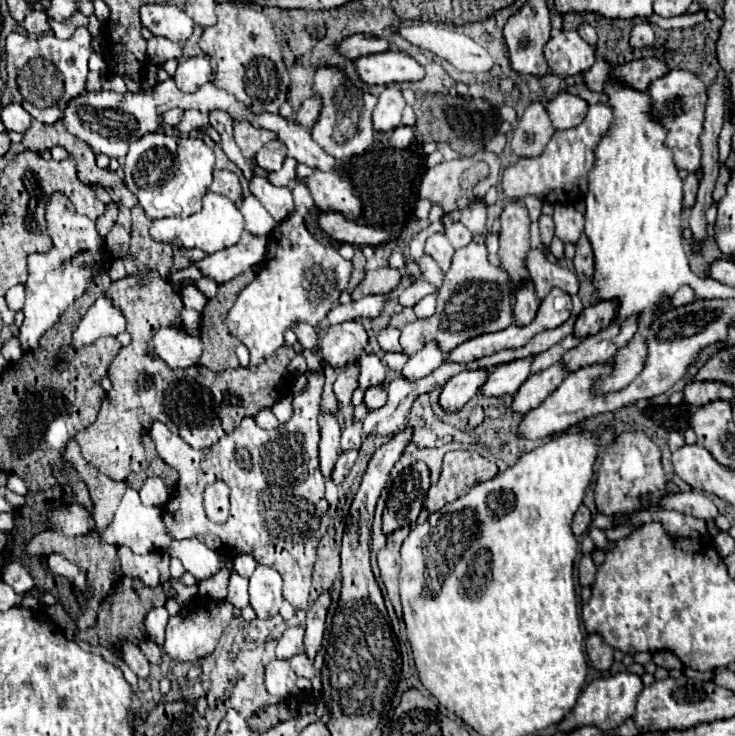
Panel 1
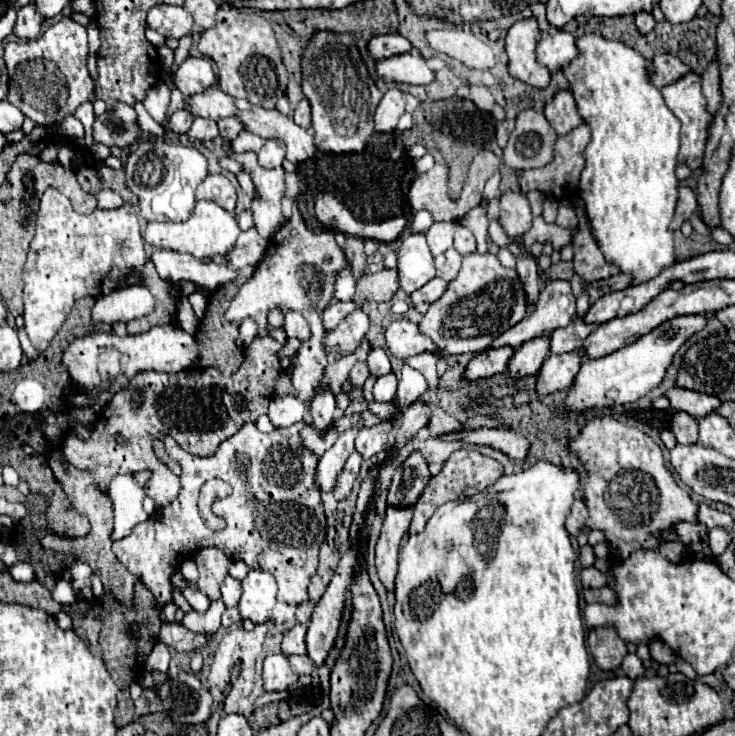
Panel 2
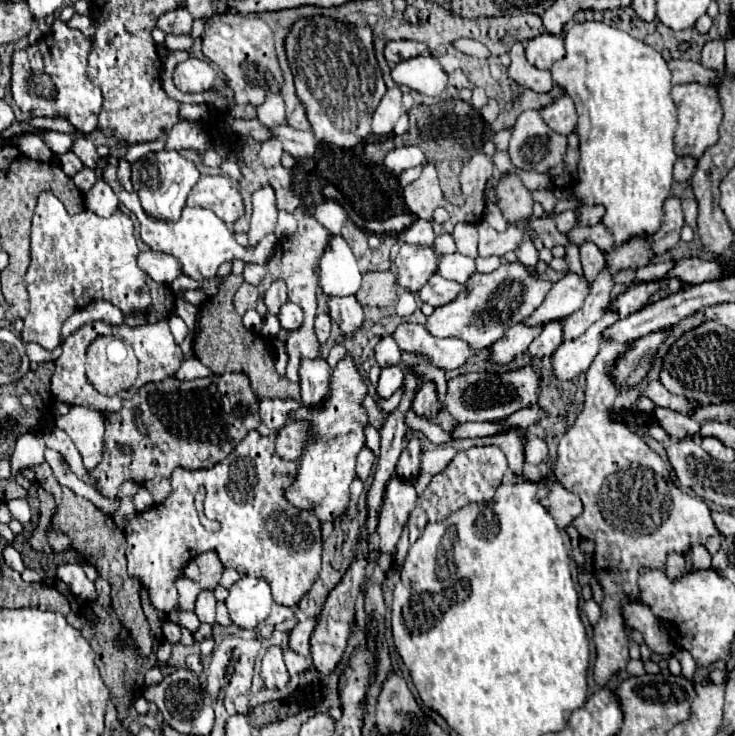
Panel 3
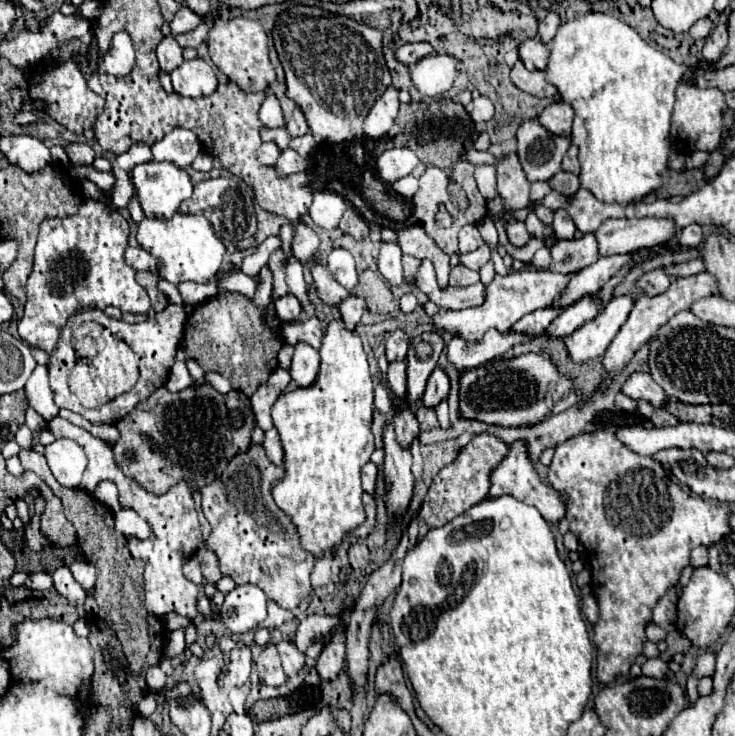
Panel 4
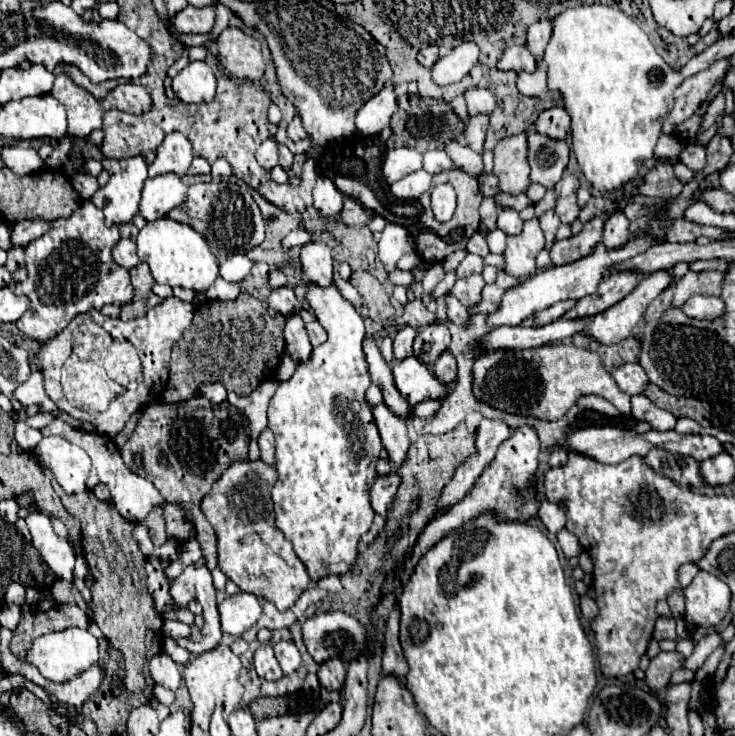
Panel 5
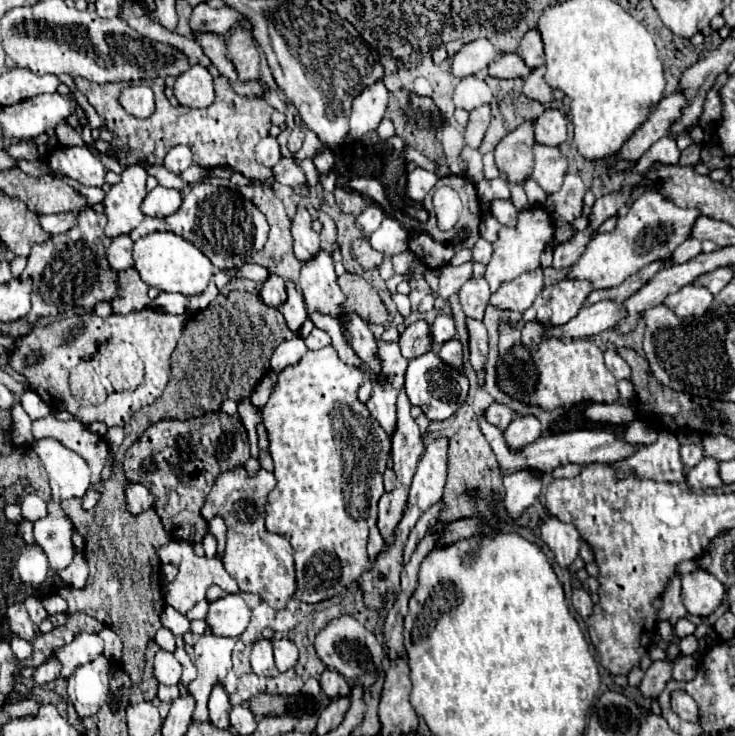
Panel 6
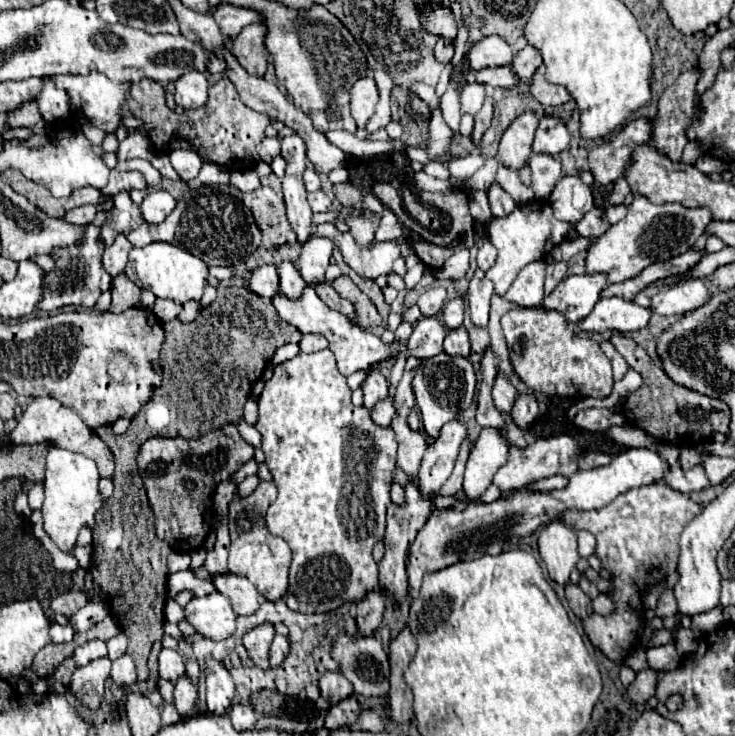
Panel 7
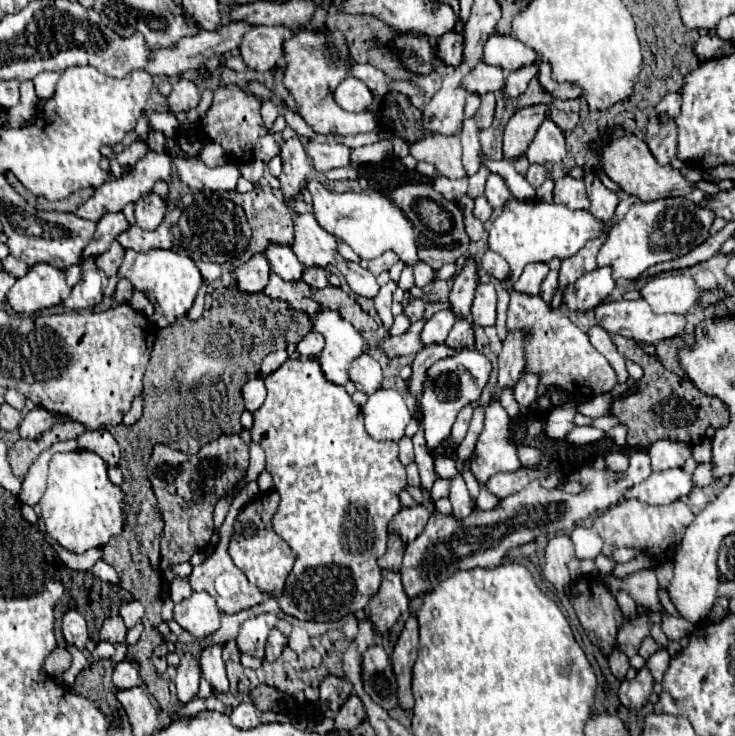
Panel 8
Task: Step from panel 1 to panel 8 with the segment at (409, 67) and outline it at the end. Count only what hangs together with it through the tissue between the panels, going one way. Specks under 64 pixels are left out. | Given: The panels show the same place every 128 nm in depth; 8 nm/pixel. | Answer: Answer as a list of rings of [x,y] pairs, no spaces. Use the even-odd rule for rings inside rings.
[[[492,34],[484,46],[484,62],[512,72],[512,70],[520,70],[524,66],[536,64],[538,54],[514,36]]]

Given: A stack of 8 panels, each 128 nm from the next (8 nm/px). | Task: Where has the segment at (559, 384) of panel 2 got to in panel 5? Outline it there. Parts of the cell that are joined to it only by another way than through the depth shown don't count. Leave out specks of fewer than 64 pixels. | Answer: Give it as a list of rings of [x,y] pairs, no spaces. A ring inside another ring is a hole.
[[[658,270],[652,274],[644,274],[644,280],[638,284],[638,288],[634,288],[634,292],[630,292],[630,296],[626,296],[626,300],[620,300],[618,304],[614,304],[614,308],[608,308],[606,312],[600,312],[594,316],[594,320],[590,322],[590,328],[586,328],[586,334],[590,334],[592,338],[596,338],[602,344],[616,344],[616,342],[632,336],[634,330],[640,326],[648,304],[656,296],[660,296],[660,292],[664,292],[670,284],[674,284],[672,270]]]

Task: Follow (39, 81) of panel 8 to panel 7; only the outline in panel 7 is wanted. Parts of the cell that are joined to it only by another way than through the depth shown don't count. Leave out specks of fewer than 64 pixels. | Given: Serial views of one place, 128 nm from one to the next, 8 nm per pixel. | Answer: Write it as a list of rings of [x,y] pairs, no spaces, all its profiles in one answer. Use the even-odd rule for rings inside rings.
[[[50,78],[44,80],[44,86],[42,86],[36,102],[38,102],[40,114],[44,116],[46,122],[62,120],[62,118],[66,118],[66,112],[70,112],[66,92],[58,90]]]

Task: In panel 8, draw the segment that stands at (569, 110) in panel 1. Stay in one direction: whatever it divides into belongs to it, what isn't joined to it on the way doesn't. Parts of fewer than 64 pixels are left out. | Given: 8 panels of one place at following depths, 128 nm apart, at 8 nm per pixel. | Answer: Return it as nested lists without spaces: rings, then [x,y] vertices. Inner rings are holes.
[[[544,120],[526,152],[526,158],[530,160],[530,164],[556,164],[564,156],[566,146],[562,130],[552,120]]]

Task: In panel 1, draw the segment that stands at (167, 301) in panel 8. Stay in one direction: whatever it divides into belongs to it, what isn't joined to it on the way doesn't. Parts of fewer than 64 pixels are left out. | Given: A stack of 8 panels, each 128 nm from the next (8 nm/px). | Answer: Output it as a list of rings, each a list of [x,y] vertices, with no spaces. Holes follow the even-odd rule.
[[[210,192],[204,196],[204,204],[198,214],[192,214],[188,218],[154,220],[152,228],[150,228],[150,236],[162,244],[170,244],[170,246],[178,246],[178,248],[200,248],[206,254],[212,254],[222,248],[234,246],[240,240],[242,230],[244,230],[244,218],[238,212],[238,208],[234,206],[234,202],[226,200],[220,194]]]

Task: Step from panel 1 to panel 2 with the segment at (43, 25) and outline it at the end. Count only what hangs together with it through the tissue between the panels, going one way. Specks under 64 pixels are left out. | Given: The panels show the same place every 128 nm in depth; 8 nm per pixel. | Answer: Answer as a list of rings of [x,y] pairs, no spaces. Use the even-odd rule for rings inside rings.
[[[34,4],[22,6],[18,10],[18,18],[16,18],[16,24],[14,24],[14,36],[22,38],[22,40],[28,40],[28,38],[38,36],[42,20],[44,18],[38,14],[38,10],[36,10]]]

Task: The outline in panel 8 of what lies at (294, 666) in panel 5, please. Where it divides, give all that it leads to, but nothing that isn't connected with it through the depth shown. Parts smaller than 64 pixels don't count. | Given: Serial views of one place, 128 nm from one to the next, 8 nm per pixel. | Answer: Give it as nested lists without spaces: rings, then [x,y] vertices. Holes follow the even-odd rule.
[[[272,628],[270,636],[268,636],[268,642],[266,642],[266,660],[274,662],[282,654],[286,642],[288,642],[286,636],[278,628]]]

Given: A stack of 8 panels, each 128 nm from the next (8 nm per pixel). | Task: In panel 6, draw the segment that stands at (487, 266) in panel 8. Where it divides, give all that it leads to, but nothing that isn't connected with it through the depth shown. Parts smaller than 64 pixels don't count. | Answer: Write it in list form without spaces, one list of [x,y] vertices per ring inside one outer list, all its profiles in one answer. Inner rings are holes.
[[[480,238],[474,248],[472,248],[472,254],[474,254],[474,262],[482,262],[482,264],[488,264],[490,258],[492,258],[492,244],[484,238]]]

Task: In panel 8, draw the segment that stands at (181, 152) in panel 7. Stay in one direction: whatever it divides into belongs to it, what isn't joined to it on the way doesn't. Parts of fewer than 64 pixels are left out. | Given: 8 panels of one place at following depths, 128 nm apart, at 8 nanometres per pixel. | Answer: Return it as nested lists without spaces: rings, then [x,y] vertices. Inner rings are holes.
[[[172,158],[176,164],[178,176],[192,190],[212,190],[212,192],[234,192],[240,172],[234,164],[224,164],[210,168],[202,162],[192,162],[188,158]]]

